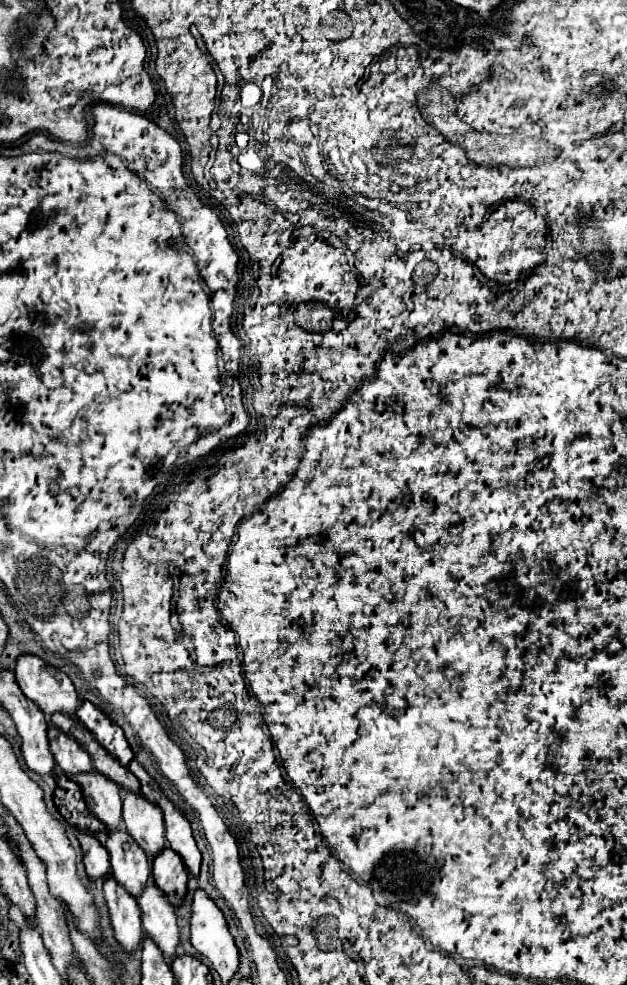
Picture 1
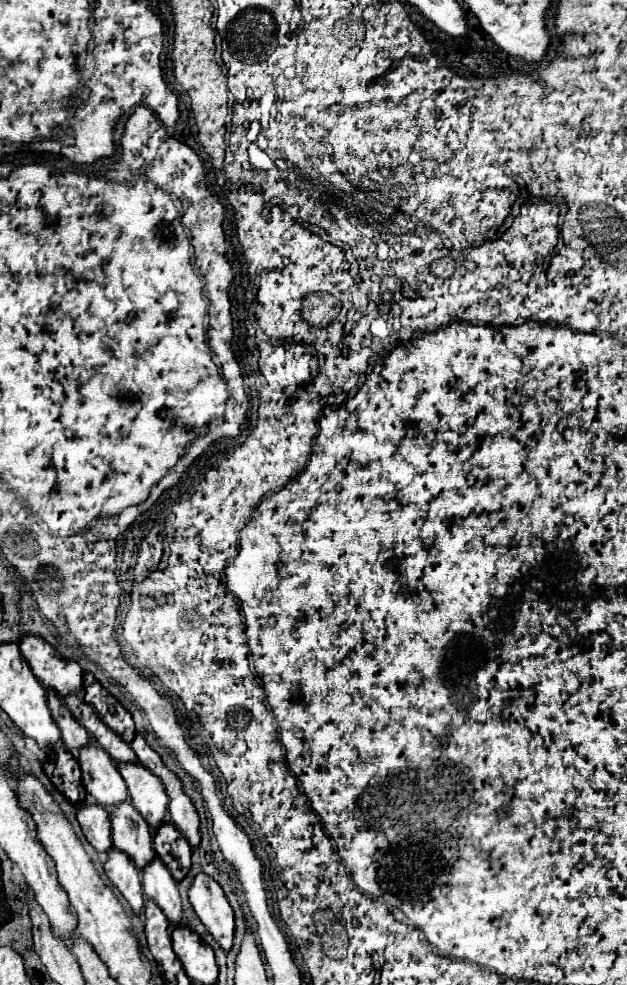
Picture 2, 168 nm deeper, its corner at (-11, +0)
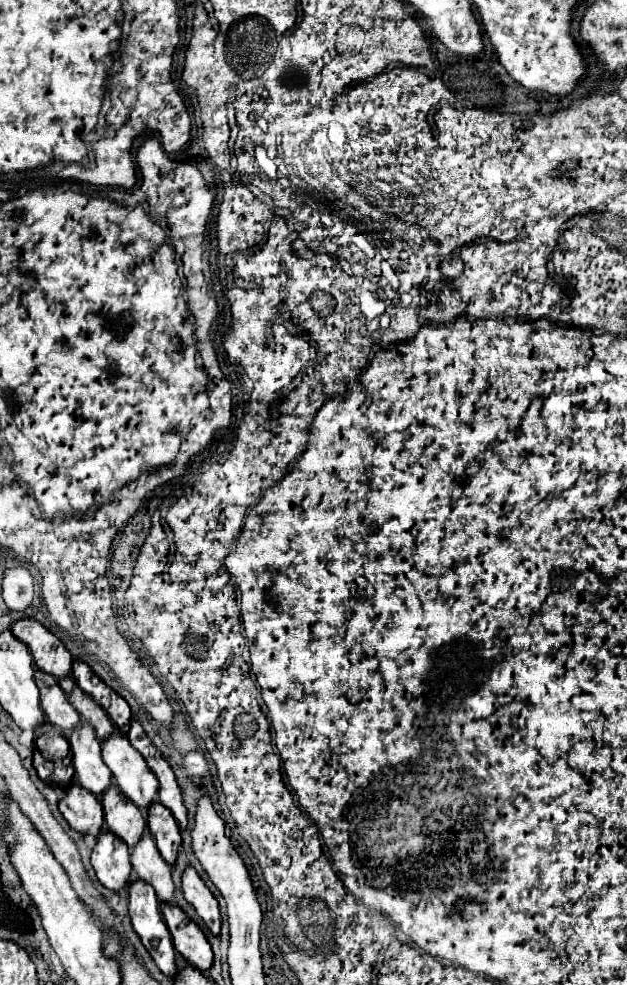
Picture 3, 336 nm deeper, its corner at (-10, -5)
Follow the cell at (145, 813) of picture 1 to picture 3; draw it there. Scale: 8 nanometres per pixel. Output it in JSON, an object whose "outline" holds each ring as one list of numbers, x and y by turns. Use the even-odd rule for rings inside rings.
{"outline":[[117,728,111,732,109,740,101,742,101,750,103,760,109,766,119,790,147,816,149,804,157,800,157,778,147,766,145,758]]}

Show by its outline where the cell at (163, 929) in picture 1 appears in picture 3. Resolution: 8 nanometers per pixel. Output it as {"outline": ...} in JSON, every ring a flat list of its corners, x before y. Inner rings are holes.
{"outline":[[145,828,137,846,131,848,131,866,141,880,149,882,155,888,159,900,169,902,173,898,175,888,171,880,171,866,159,854,149,828]]}

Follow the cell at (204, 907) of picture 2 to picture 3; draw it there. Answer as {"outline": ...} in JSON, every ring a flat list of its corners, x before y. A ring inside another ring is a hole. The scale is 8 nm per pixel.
{"outline":[[187,866,181,876,183,882,183,894,189,904,197,910,197,914,205,920,209,930,213,934,219,934,221,930,221,916,219,916,219,904,211,890,205,886,205,882,199,878,197,870,193,866]]}

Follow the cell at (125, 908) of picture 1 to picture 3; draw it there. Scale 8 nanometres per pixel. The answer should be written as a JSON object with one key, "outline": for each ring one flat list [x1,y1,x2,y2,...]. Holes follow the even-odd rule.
{"outline":[[107,828,97,834,97,844,91,852,91,864,97,880,109,890,119,890,131,880,133,868,129,864,129,848]]}

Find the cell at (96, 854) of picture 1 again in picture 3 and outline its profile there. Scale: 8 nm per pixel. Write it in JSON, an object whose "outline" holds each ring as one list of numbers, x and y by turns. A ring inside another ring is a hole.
{"outline":[[71,782,65,788,65,796,59,800,59,812,69,826,81,834,95,836,103,828,103,806,97,796,81,788,81,784]]}

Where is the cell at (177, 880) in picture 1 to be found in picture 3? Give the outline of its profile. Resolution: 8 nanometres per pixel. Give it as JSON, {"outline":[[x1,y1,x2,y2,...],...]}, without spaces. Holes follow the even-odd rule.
{"outline":[[153,802,147,812,147,826,157,842,161,856,169,864,175,864,175,856,181,846,181,834,179,834,179,824,175,822,173,814,163,804]]}

